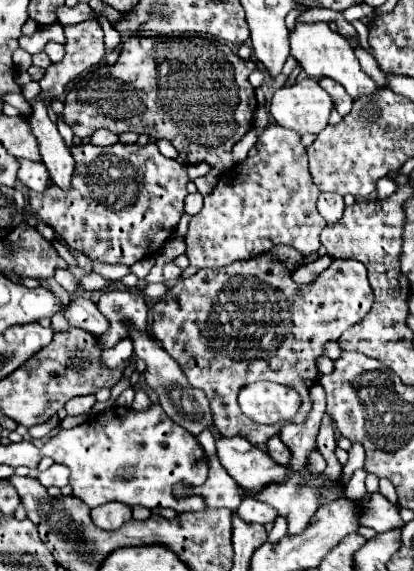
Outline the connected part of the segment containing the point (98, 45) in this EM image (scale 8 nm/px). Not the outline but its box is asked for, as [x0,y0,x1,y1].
[40,21,104,97]

